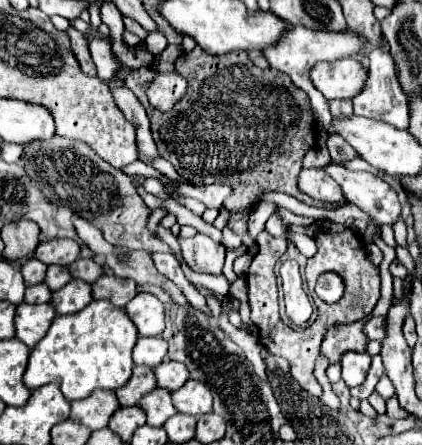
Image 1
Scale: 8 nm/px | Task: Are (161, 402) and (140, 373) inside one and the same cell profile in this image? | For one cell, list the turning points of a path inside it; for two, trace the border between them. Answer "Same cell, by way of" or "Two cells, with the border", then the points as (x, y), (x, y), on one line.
Two cells, with the border (138, 405), (138, 402), (142, 399), (142, 396), (145, 396), (148, 392), (151, 392), (152, 390), (154, 390), (154, 388), (157, 387)

